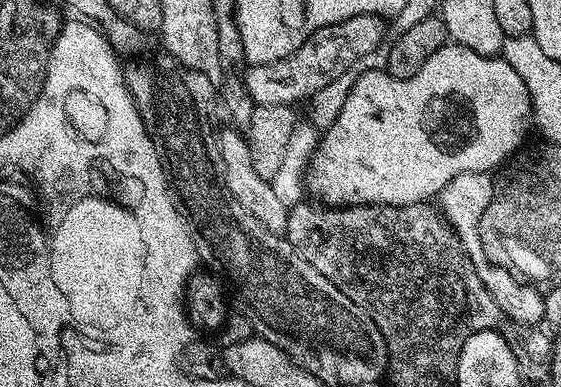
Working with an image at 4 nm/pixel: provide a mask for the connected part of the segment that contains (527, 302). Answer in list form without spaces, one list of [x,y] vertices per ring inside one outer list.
[[[461,172],[461,176],[453,176],[453,180],[449,180],[449,184],[445,184],[445,188],[437,196],[437,209],[455,234],[463,254],[480,277],[481,284],[495,298],[504,313],[518,323],[542,323],[545,312],[544,291],[538,285],[520,280],[512,271],[493,264],[485,256],[479,221],[481,216],[485,216],[485,208],[489,208],[489,200],[493,200],[494,187],[495,178],[488,172]]]

